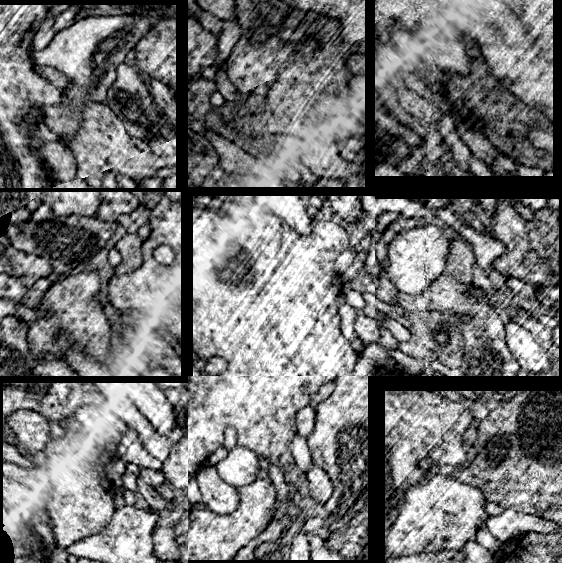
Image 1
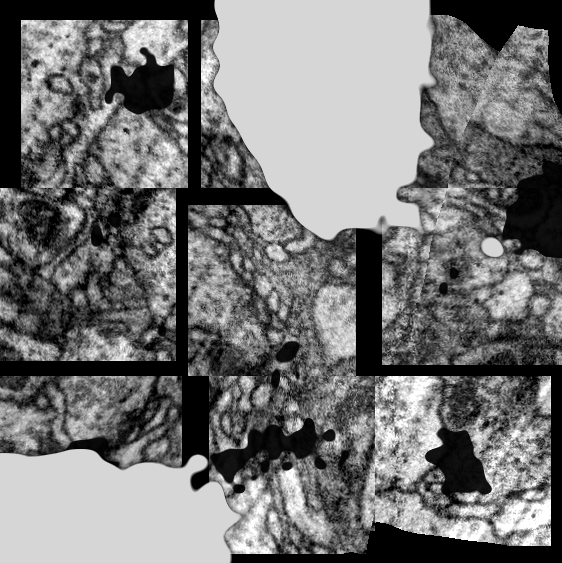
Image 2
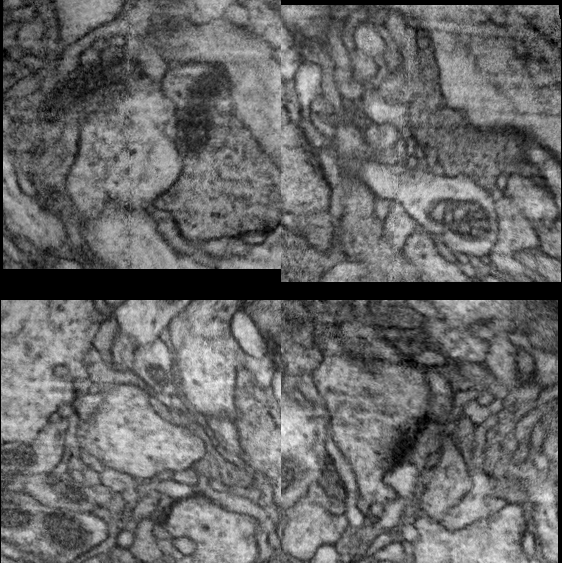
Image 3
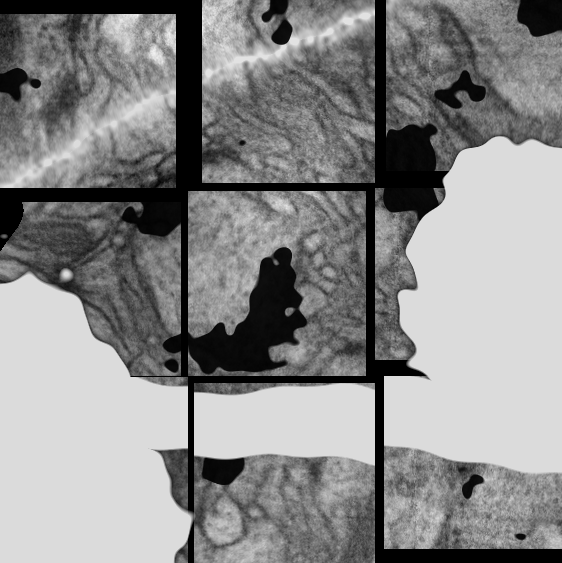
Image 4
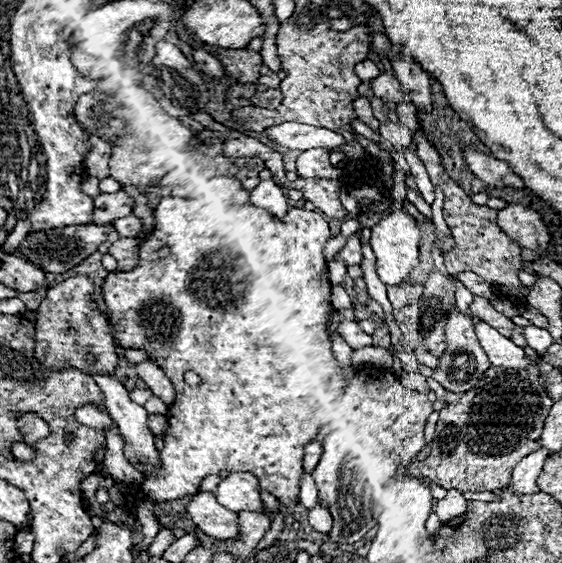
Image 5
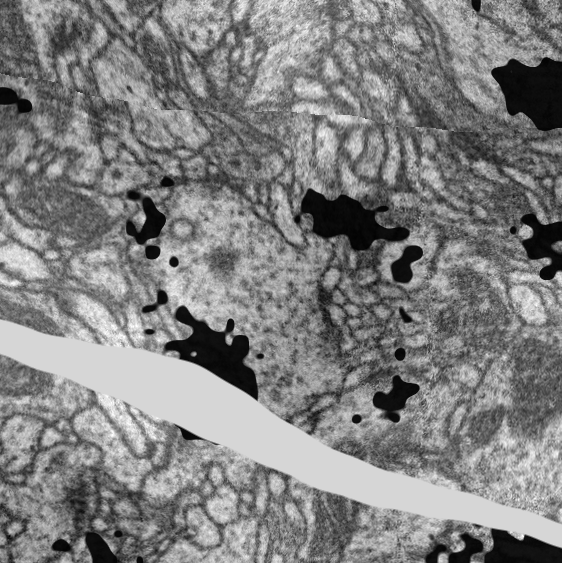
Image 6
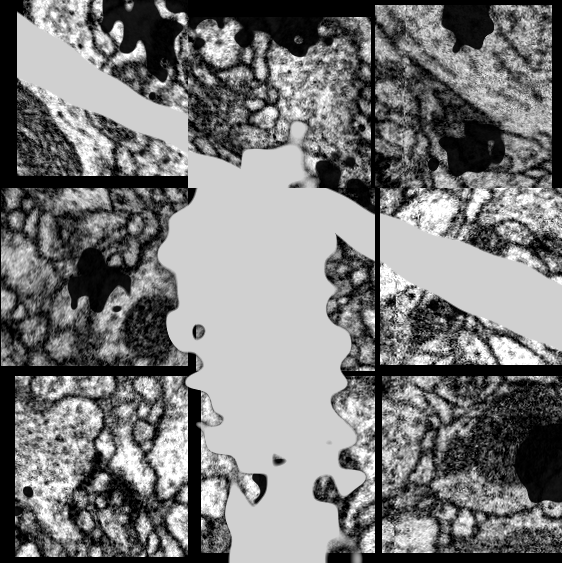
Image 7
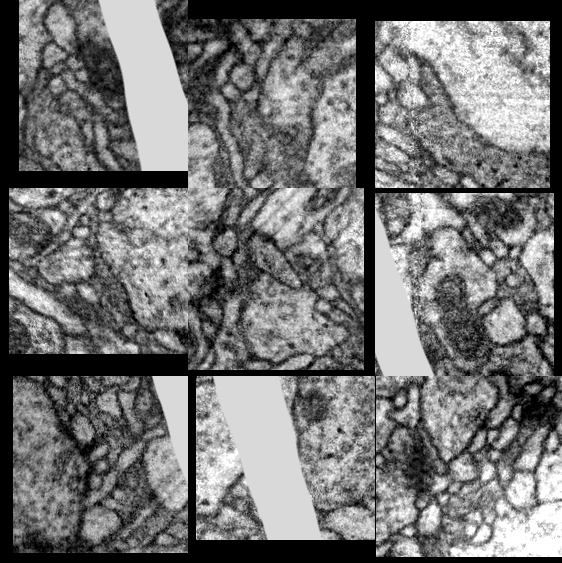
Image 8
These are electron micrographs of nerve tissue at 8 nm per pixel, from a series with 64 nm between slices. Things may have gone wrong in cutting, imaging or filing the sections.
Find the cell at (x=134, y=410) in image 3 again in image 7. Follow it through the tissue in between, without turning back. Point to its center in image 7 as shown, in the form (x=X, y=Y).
(x=175, y=154)

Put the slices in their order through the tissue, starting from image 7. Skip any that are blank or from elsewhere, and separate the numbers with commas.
7, 5, 1, 6, 4, 8, 2, 3

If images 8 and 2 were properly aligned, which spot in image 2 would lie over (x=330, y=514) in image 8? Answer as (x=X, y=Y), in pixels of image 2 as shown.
(x=480, y=504)

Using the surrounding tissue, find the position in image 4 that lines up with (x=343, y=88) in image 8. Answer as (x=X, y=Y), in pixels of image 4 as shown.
(x=395, y=459)

